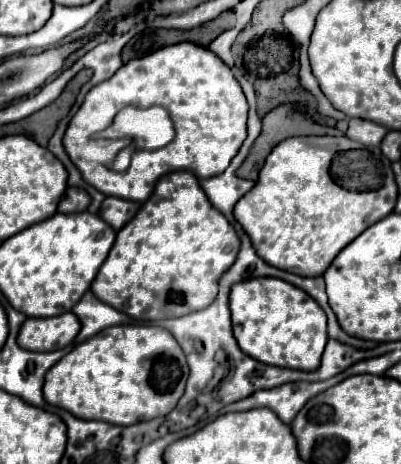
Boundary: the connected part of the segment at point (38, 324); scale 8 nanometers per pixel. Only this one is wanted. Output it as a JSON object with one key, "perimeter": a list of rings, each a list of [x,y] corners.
{"perimeter":[[[63,313],[47,319],[27,319],[21,325],[17,343],[29,351],[63,349],[75,339],[79,329],[81,325],[73,313]]]}

